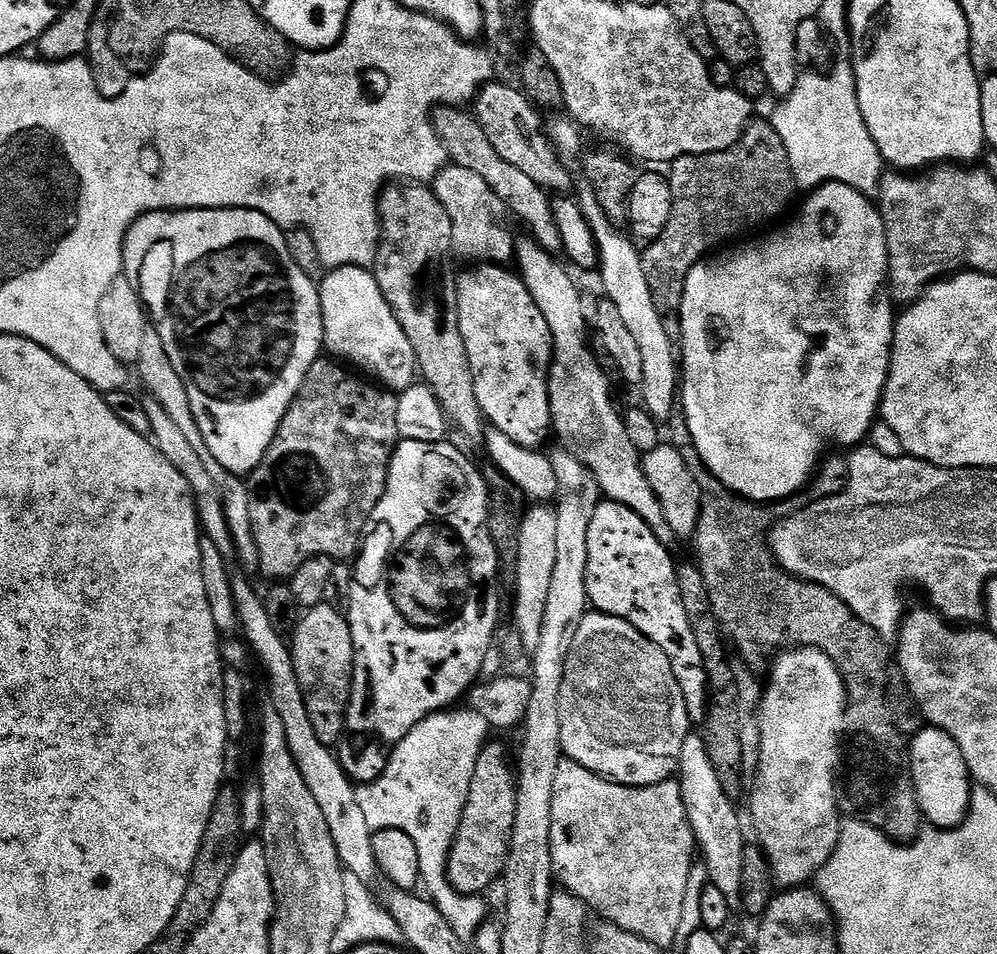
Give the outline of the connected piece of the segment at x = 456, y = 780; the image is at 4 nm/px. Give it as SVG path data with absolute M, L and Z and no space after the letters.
M454 710L437 712L434 716L427 716L418 726L414 726L414 730L410 730L406 738L402 738L402 742L391 749L388 765L383 774L372 784L357 787L356 797L358 807L366 817L366 826L370 826L373 832L393 828L402 830L402 834L410 834L418 850L418 866L422 884L428 887L427 895L434 901L437 910L452 927L454 934L462 938L471 938L476 935L480 925L489 919L488 908L480 896L464 896L452 889L452 884L448 881L448 855L458 834L458 822L462 818L466 798L470 794L470 778L474 778L474 762L478 762L478 754L489 739L490 726L486 718L482 718L482 714L471 710L455 712Z

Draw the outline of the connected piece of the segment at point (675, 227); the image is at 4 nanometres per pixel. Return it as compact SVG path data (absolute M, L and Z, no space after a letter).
M767 119L758 120L749 123L738 142L734 142L734 146L701 156L683 156L673 160L670 165L667 173L672 195L670 222L666 222L666 230L662 230L660 237L643 249L640 261L646 274L646 282L650 286L650 298L654 298L654 306L658 306L658 314L664 319L666 334L674 342L680 338L680 307L684 297L684 283L693 266L724 246L719 244L778 219L787 210L792 195L798 192L782 138Z

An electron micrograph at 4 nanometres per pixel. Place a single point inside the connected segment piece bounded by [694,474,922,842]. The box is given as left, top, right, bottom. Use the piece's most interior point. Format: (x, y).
(762, 609)

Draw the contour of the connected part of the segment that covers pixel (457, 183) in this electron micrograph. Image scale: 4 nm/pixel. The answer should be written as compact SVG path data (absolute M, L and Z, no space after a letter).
M445 166L436 175L434 191L438 202L446 208L452 227L452 252L460 255L468 262L508 262L514 256L514 240L500 223L506 217L506 209L500 199L474 174L474 170L466 170L455 166Z

